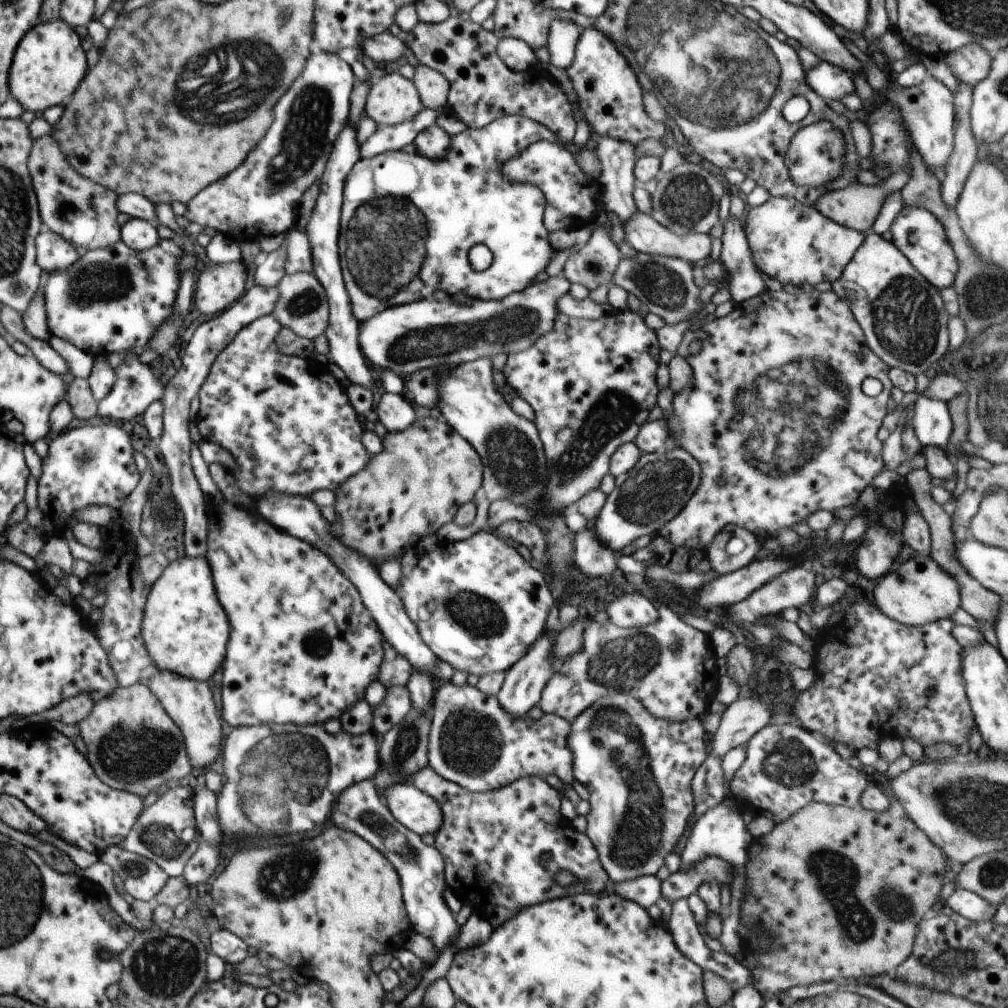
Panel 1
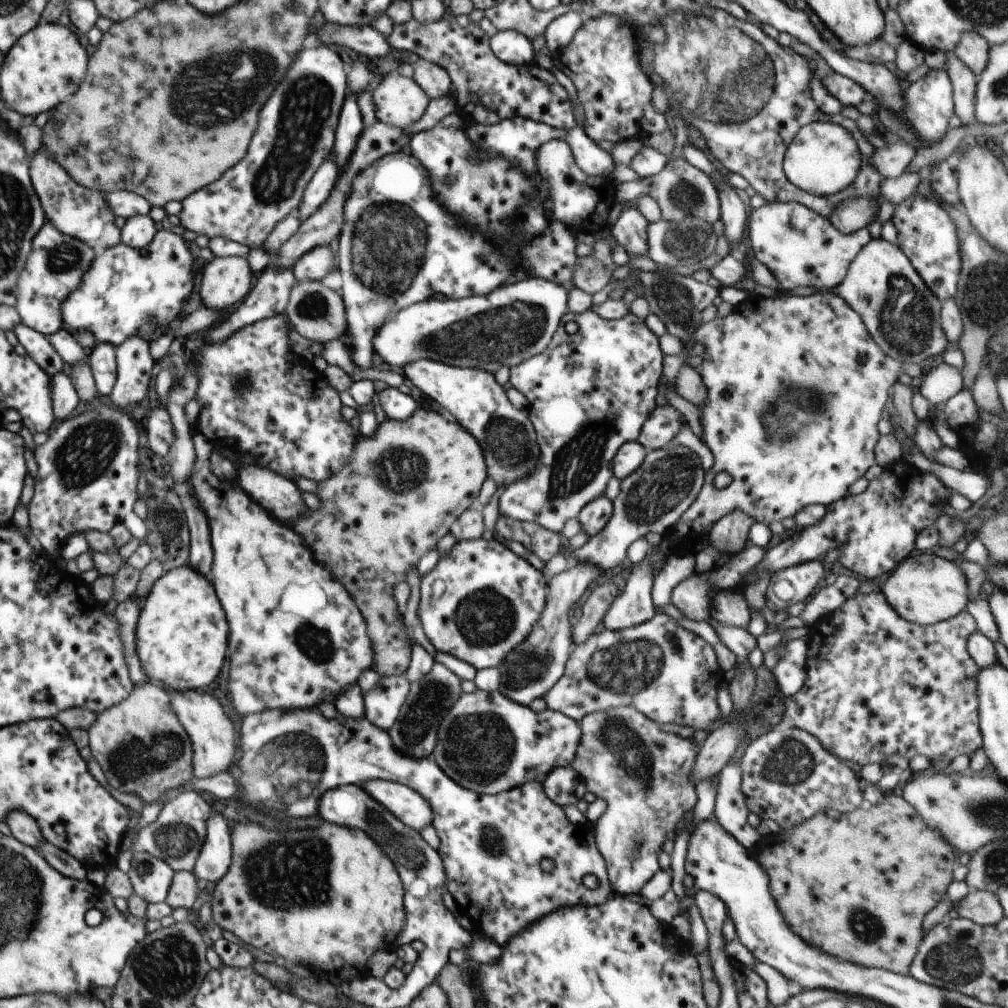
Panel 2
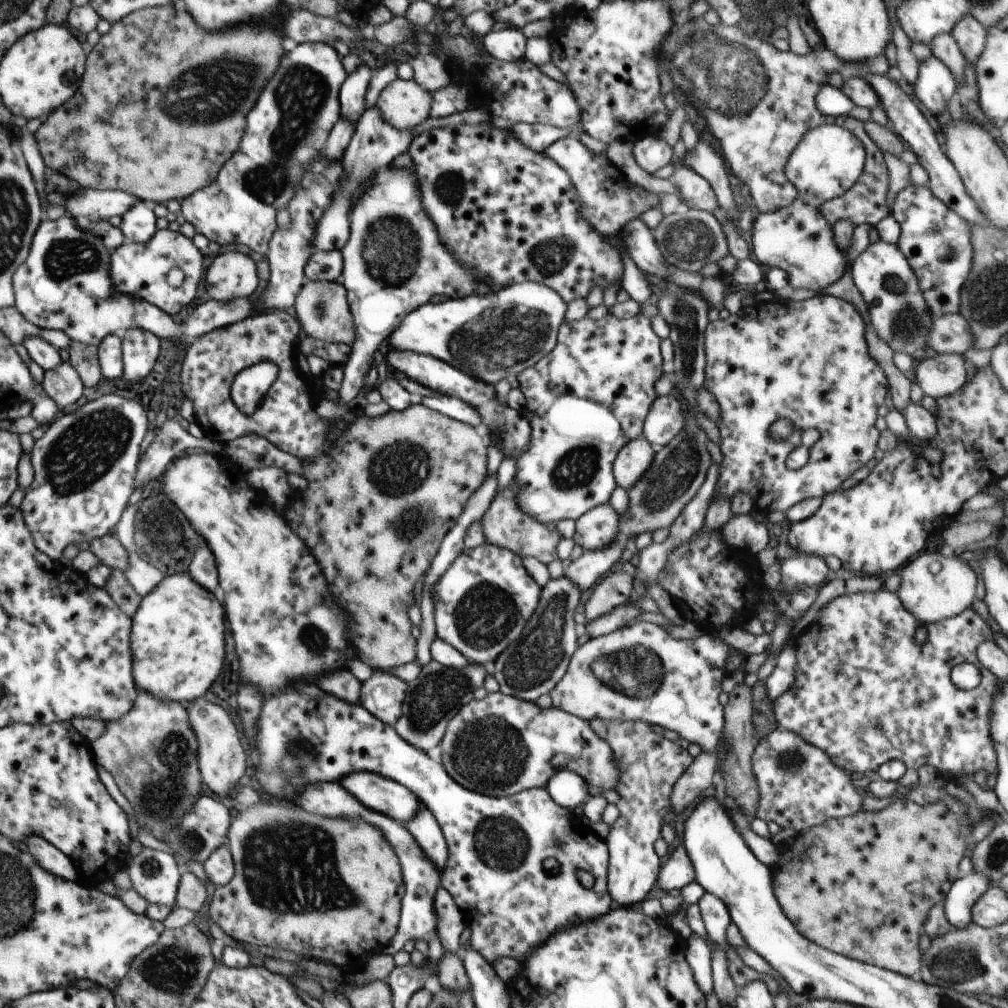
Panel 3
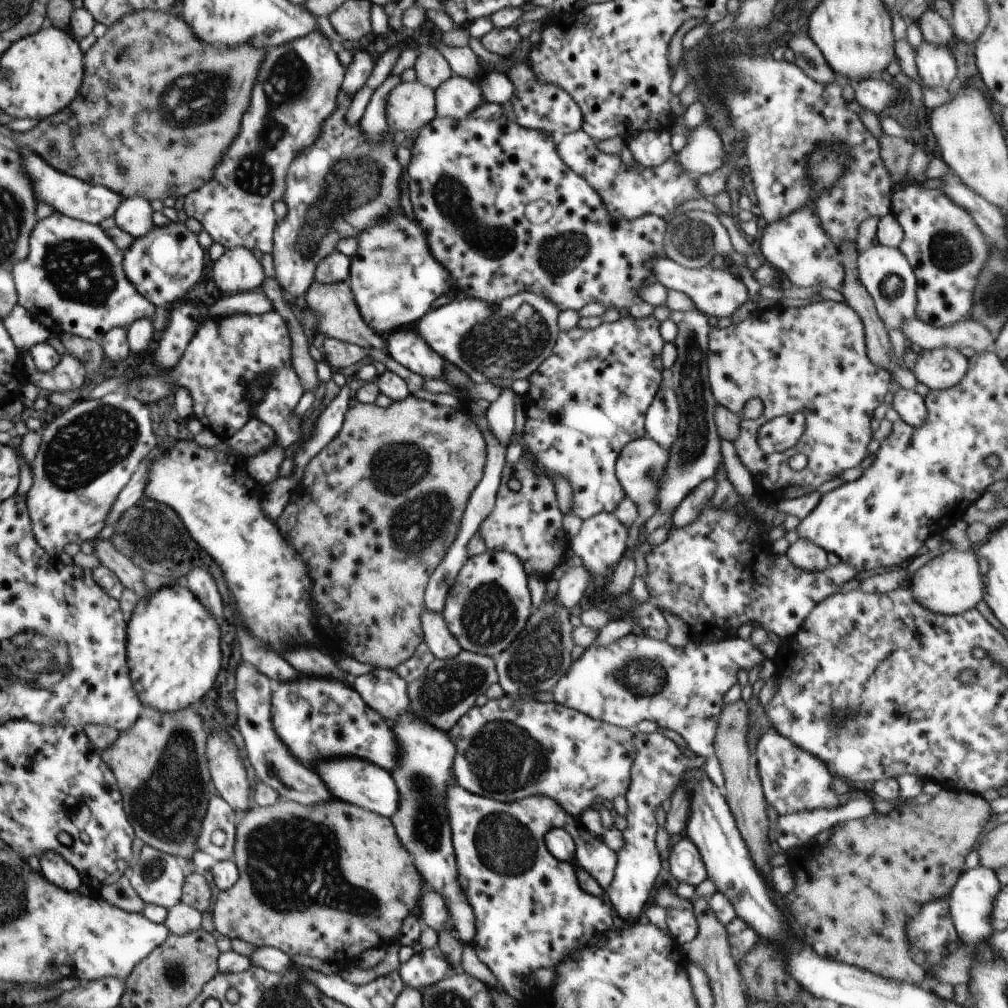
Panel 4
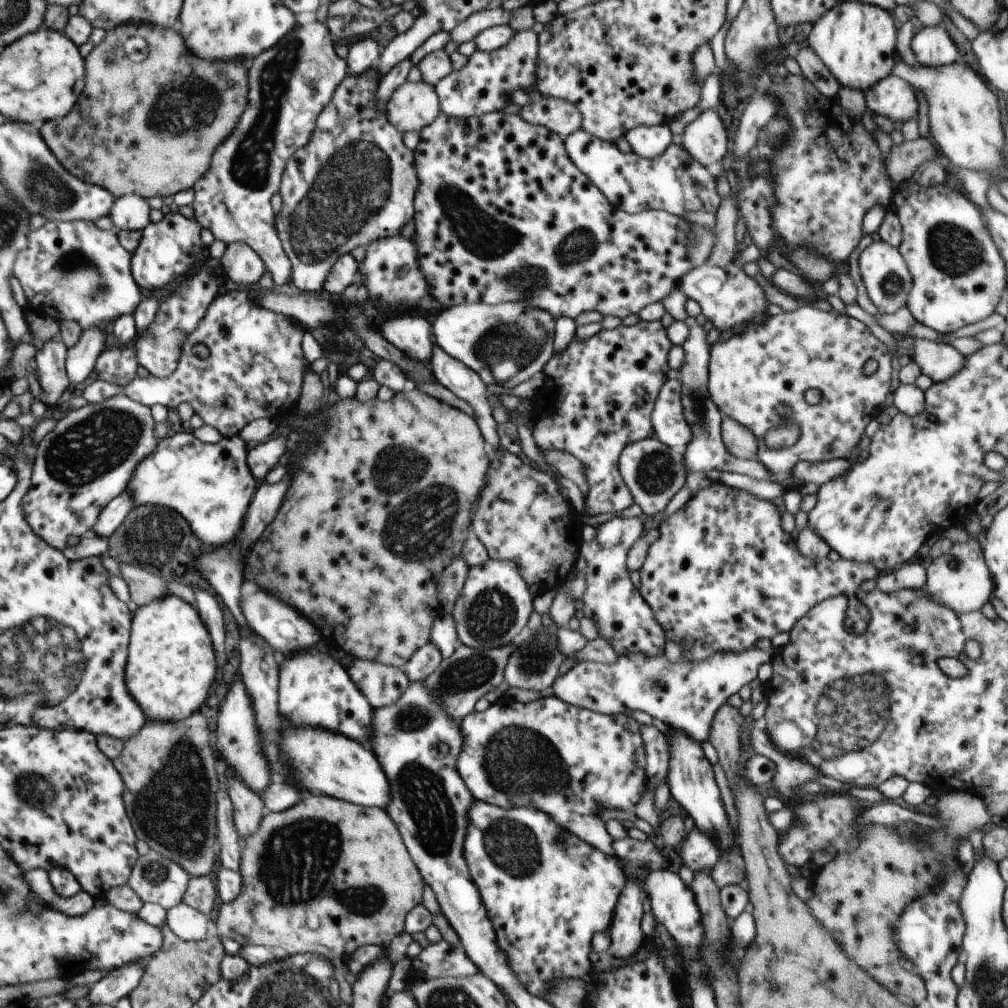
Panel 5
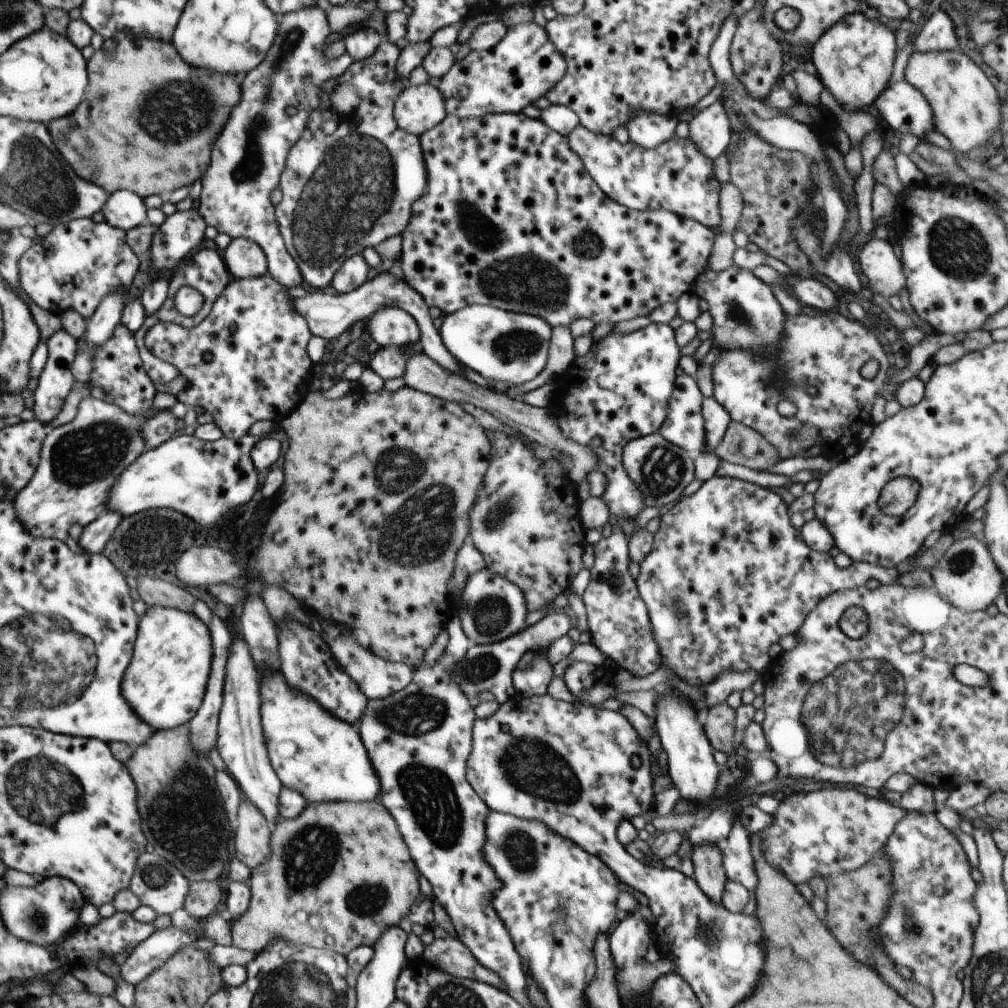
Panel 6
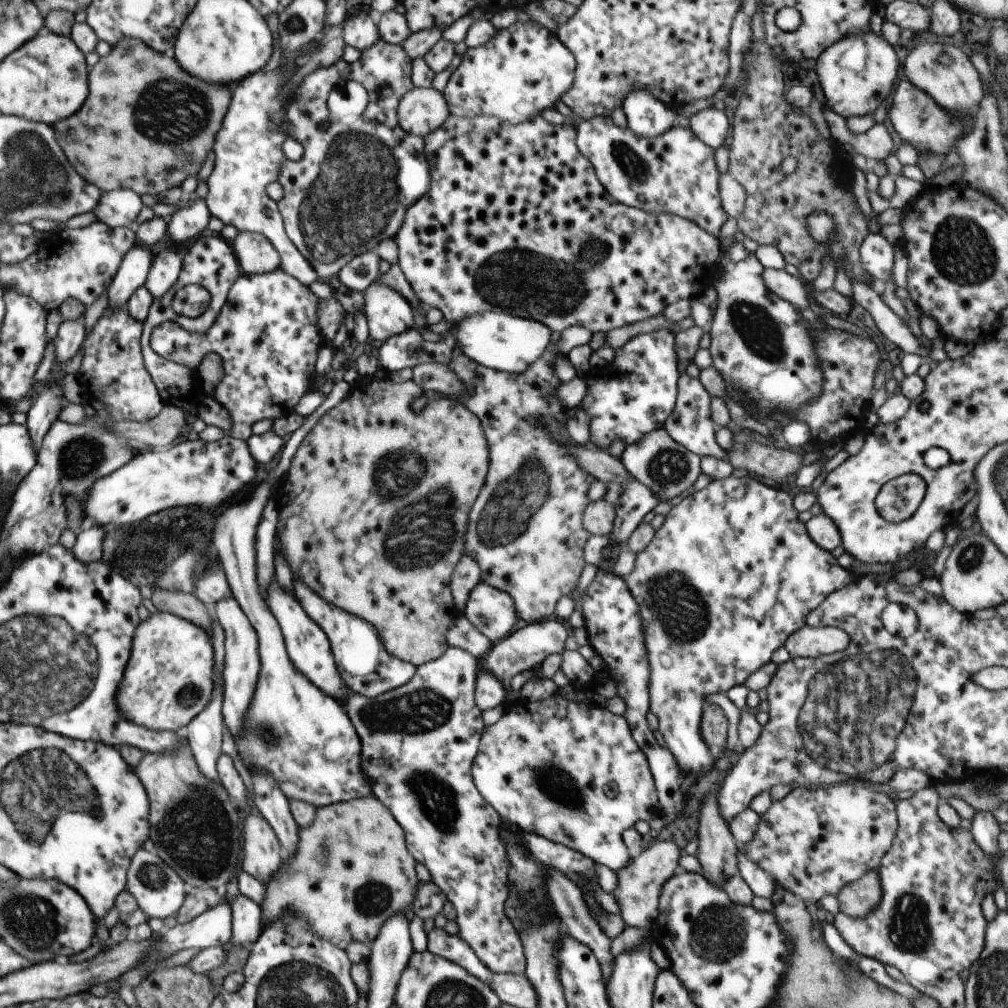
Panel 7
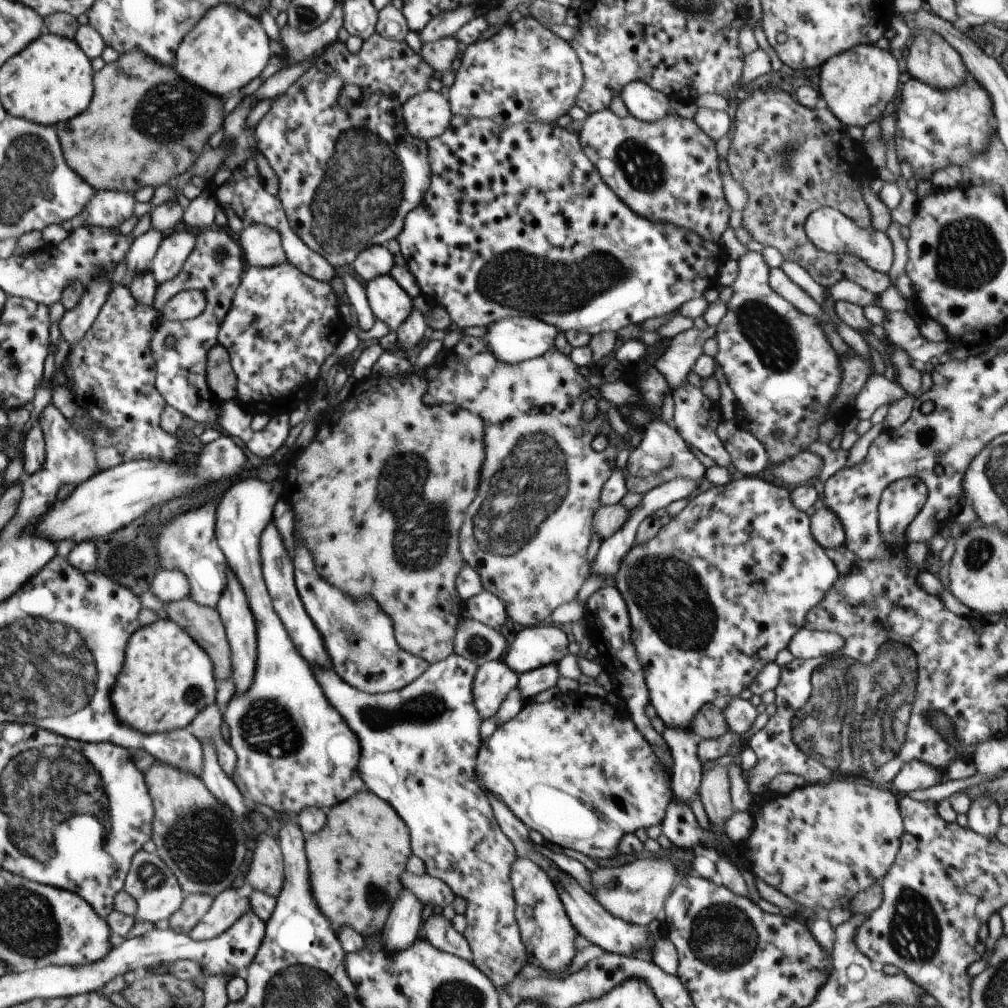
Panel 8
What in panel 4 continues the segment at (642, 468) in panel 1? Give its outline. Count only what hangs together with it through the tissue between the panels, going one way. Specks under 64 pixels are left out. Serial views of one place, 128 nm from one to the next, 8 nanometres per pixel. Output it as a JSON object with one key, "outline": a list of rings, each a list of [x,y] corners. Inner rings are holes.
{"outline":[[[695,308],[693,311],[671,311],[670,319],[678,325],[678,334],[673,342],[678,351],[678,358],[672,368],[673,376],[669,382],[677,396],[680,409],[679,438],[669,448],[669,459],[659,490],[660,511],[673,511],[688,496],[688,493],[703,480],[712,478],[723,464],[721,437],[717,433],[715,408],[717,402],[713,397],[707,354],[709,351],[709,334],[712,327],[708,325],[708,316]],[[572,566],[560,579],[555,601],[561,607],[572,610],[584,596],[591,582],[589,572],[584,566]]]}

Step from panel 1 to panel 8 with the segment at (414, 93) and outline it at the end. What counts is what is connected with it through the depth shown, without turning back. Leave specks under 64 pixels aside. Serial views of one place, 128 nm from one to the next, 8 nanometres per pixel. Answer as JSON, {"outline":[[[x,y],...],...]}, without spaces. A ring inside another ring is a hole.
{"outline":[[[431,89],[409,98],[402,107],[407,131],[425,141],[440,136],[448,128],[452,115],[448,98]]]}

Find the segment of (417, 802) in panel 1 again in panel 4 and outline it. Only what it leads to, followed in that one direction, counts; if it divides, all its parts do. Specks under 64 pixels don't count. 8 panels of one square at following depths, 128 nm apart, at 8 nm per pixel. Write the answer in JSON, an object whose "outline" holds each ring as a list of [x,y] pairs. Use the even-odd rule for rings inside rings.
{"outline":[[[356,757],[324,759],[322,763],[314,765],[311,769],[318,774],[332,798],[355,804],[389,819],[398,811],[400,795],[395,780],[385,768],[380,768],[369,760]]]}

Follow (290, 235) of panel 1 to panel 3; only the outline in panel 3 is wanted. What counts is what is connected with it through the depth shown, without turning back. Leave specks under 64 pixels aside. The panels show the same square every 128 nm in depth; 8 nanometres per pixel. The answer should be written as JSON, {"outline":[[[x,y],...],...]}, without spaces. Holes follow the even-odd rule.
{"outline":[[[340,251],[316,252],[305,264],[305,276],[307,281],[334,281],[342,275],[343,256]]]}

